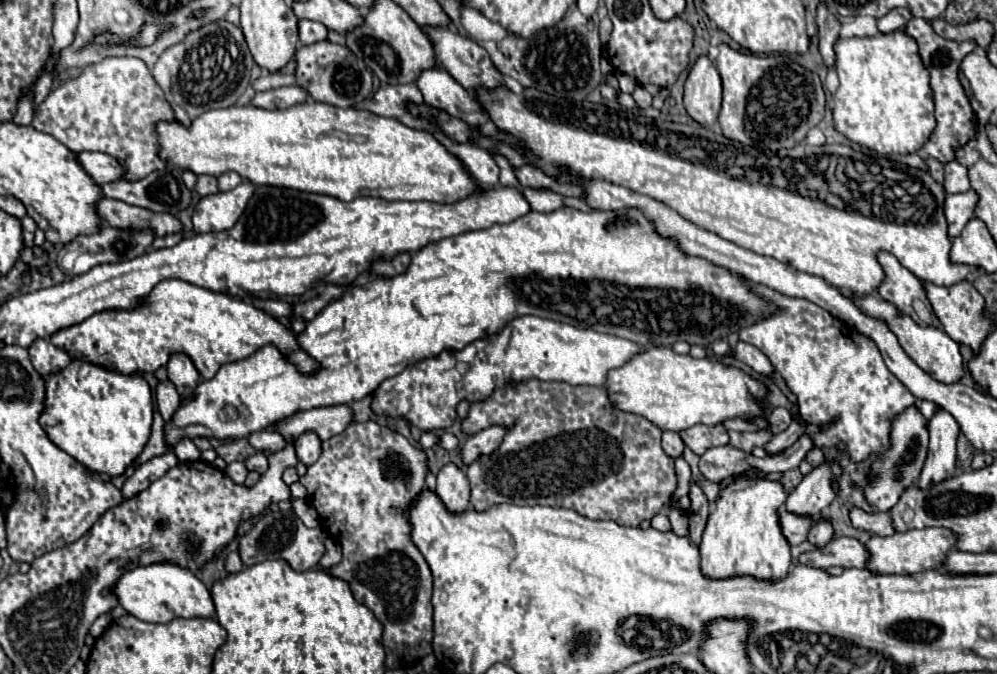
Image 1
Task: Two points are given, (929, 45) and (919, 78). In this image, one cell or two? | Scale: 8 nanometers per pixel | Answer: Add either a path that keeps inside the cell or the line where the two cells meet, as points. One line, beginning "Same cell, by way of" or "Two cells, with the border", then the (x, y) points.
Two cells, with the border (904, 29), (918, 43), (919, 55), (921, 56), (921, 59), (923, 60), (925, 67), (927, 67), (930, 73), (930, 84), (932, 89)

